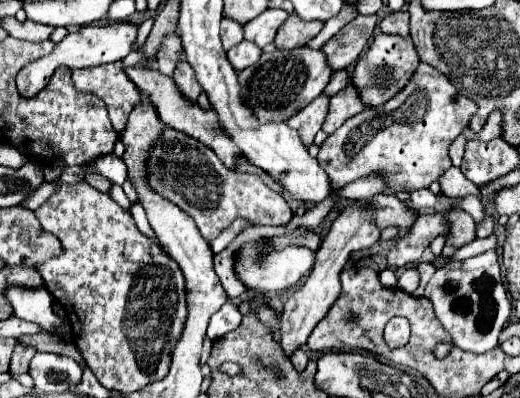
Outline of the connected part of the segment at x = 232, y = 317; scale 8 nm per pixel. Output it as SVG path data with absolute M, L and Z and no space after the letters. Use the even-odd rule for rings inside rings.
M233 302L223 304L221 310L211 316L211 322L209 322L209 328L207 328L207 338L217 340L223 334L237 329L241 324L242 318L238 306L235 306Z

